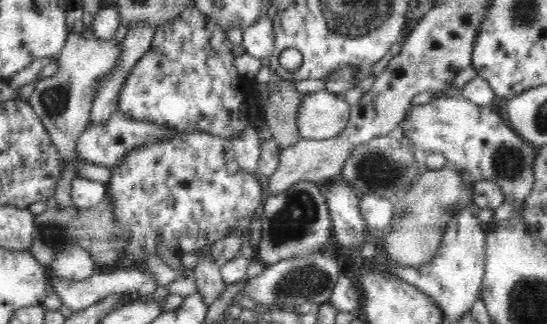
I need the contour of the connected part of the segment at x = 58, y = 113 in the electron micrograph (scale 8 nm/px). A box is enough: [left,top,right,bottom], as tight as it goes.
[29,31,121,209]

